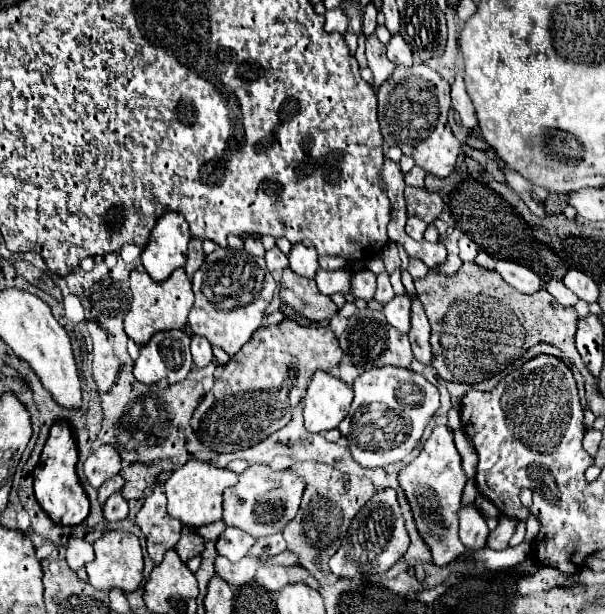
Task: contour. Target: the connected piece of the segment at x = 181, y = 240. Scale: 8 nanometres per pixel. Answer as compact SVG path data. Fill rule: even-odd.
M169 211L157 219L149 243L141 253L143 267L153 281L163 281L177 267L183 267L189 241L189 225L181 213Z

